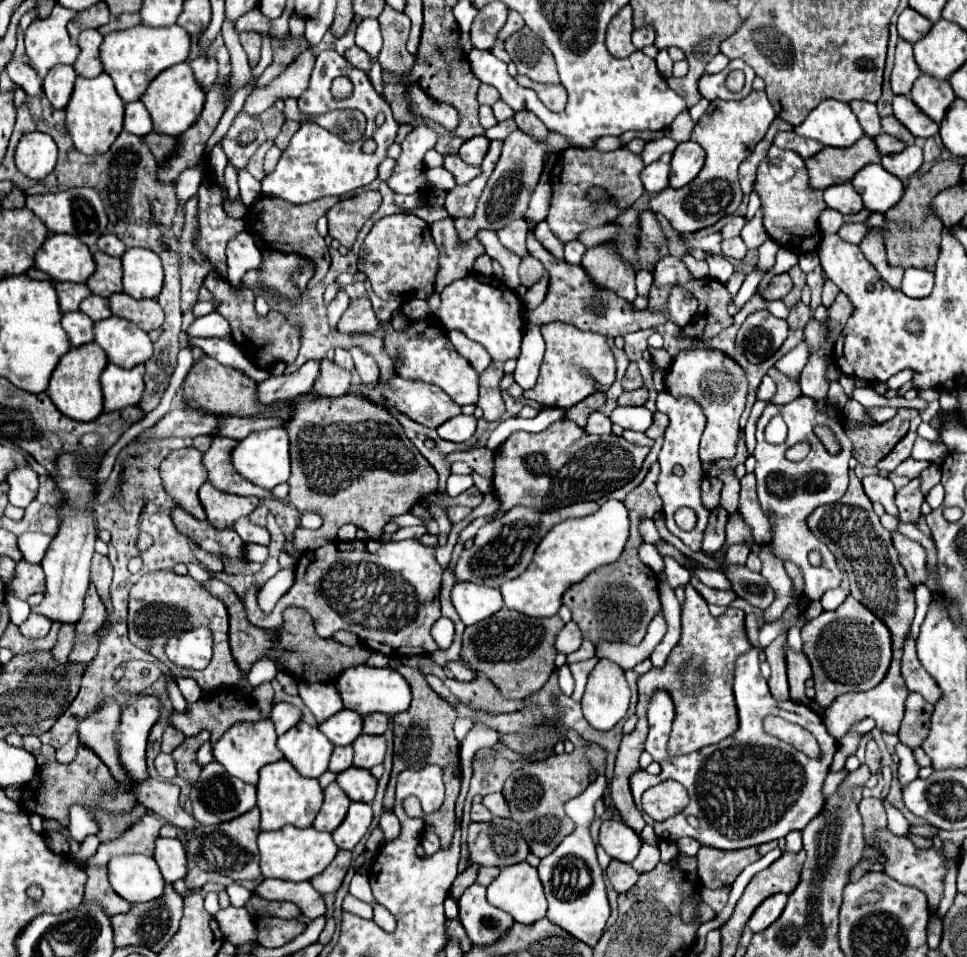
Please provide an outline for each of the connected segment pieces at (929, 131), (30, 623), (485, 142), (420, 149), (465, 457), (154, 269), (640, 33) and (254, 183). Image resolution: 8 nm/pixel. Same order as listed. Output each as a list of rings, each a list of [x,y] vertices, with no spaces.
[[[895,97],[893,113],[915,137],[933,137],[939,131],[939,125],[915,107],[909,97]]]
[[[31,613],[31,615],[27,617],[27,621],[23,621],[23,623],[19,625],[19,629],[21,629],[21,633],[23,633],[25,637],[45,637],[45,635],[49,633],[49,627],[51,627],[51,621],[45,619],[45,617],[39,615],[39,613]]]
[[[485,135],[481,137],[473,137],[473,139],[467,139],[461,147],[459,147],[459,155],[465,163],[471,163],[471,165],[481,165],[487,149],[489,149],[489,139]]]
[[[427,125],[415,127],[403,139],[403,143],[401,143],[403,153],[397,159],[395,173],[387,181],[395,193],[415,193],[415,191],[427,193],[429,191],[427,179],[425,179],[423,155],[425,155],[425,151],[433,149],[435,141],[437,141],[437,133],[433,129],[429,129]]]
[[[477,447],[477,449],[467,449],[467,451],[453,451],[447,455],[449,463],[455,461],[465,461],[473,471],[477,471],[483,477],[493,475],[493,453],[487,447]]]
[[[131,247],[123,253],[123,291],[135,299],[155,299],[163,285],[161,259],[151,249]]]
[[[651,27],[633,31],[633,45],[635,45],[635,49],[643,49],[647,45],[653,45],[653,39],[655,39],[655,31]]]
[[[241,169],[239,171],[239,191],[241,191],[243,203],[249,207],[261,195],[261,183],[247,169]]]

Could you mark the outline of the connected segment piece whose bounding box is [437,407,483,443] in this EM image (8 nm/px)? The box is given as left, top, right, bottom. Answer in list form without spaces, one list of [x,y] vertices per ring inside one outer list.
[[[476,407],[473,415],[457,415],[457,417],[449,419],[447,423],[439,425],[437,427],[437,433],[439,433],[441,439],[447,439],[447,441],[455,441],[455,443],[469,441],[473,437],[473,433],[475,433],[477,420],[482,416],[482,409]]]

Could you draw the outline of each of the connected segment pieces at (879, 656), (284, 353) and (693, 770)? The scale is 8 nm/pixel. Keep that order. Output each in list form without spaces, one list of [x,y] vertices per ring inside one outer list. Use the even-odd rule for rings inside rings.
[[[851,595],[837,609],[823,611],[817,619],[811,619],[807,625],[803,625],[801,637],[803,653],[813,667],[817,691],[813,703],[821,709],[827,709],[835,697],[847,693],[847,687],[879,685],[891,663],[891,633]]]
[[[211,273],[205,277],[205,287],[211,291],[213,299],[219,301],[217,313],[227,317],[227,321],[231,323],[233,343],[247,355],[247,359],[253,365],[273,365],[279,359],[285,363],[295,361],[297,351],[299,351],[299,329],[293,327],[281,313],[271,311],[267,317],[259,317],[253,309],[255,295],[251,289],[243,287],[239,293],[235,293],[231,285],[227,283],[227,279],[215,279],[215,275]]]
[[[753,649],[735,661],[733,691],[739,713],[739,729],[731,737],[723,739],[717,745],[709,745],[693,755],[679,757],[671,757],[667,753],[669,733],[667,737],[655,735],[653,741],[647,741],[645,751],[649,751],[653,759],[663,767],[663,773],[659,777],[653,777],[647,771],[635,771],[629,783],[635,805],[643,813],[645,823],[655,829],[659,839],[677,841],[681,837],[693,837],[701,845],[721,851],[745,849],[773,839],[781,839],[793,829],[803,829],[821,811],[825,801],[825,797],[821,795],[821,785],[837,751],[837,743],[823,727],[819,713],[805,705],[795,711],[791,701],[781,703],[773,699],[767,681],[759,671],[757,655],[759,651]],[[769,715],[783,717],[789,723],[799,723],[809,729],[819,741],[821,755],[817,759],[807,757],[805,753],[795,751],[795,747],[791,747],[789,743],[769,735],[763,729],[763,721]],[[665,779],[675,779],[685,785],[691,803],[685,807],[685,811],[669,817],[667,821],[655,821],[641,809],[641,793]],[[689,817],[697,819],[697,827],[689,823]]]

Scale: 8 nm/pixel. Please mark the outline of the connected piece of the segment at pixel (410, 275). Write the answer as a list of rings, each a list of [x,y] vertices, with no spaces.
[[[395,213],[379,219],[365,237],[359,253],[357,269],[365,273],[371,287],[381,299],[397,299],[405,303],[409,299],[425,299],[433,293],[433,283],[439,265],[439,251],[433,243],[429,227],[417,215]]]

